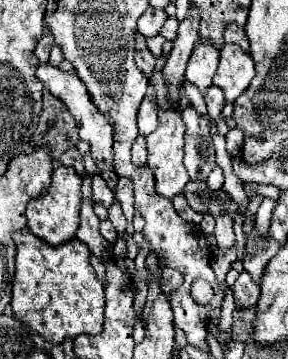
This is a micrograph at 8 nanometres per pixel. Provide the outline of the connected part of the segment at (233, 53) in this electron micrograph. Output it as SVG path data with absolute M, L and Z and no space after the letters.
M226 43L220 49L220 63L214 75L214 85L224 91L228 103L234 103L248 89L254 73L252 57L238 45Z

